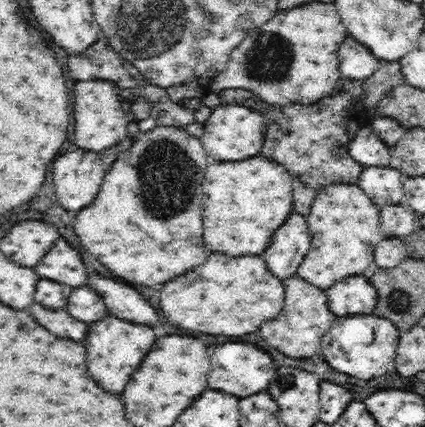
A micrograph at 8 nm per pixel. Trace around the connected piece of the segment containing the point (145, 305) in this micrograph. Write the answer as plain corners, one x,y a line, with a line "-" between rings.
97,273
89,275
87,285
103,297
107,309
115,317
129,319
133,323
143,323
143,325
159,323
155,309
149,305
149,301
137,289
121,285
113,279
107,279
107,277
97,275

